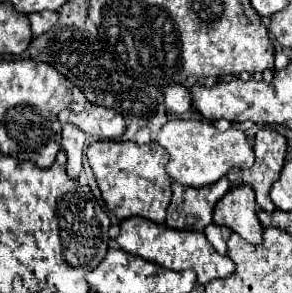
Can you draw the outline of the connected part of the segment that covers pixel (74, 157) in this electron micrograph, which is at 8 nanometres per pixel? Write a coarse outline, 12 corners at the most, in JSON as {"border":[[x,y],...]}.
{"border":[[71,123],[63,125],[61,145],[67,151],[67,175],[83,169],[87,135]]}

